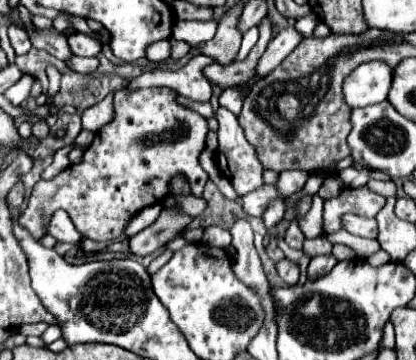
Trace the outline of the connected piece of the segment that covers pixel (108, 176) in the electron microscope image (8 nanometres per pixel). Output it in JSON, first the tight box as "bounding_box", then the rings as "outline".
{"bounding_box":[19,87,209,241],"outline":[[[123,87],[113,97],[115,117],[95,133],[93,143],[85,149],[85,155],[81,163],[71,165],[63,169],[55,179],[51,181],[39,181],[33,187],[31,201],[23,215],[19,217],[19,225],[25,227],[33,239],[41,239],[47,229],[53,213],[57,209],[67,211],[77,231],[81,231],[83,237],[93,241],[107,241],[107,239],[119,239],[123,235],[123,227],[129,223],[129,219],[141,211],[147,205],[153,205],[161,201],[167,193],[167,181],[175,173],[185,173],[193,195],[201,197],[205,183],[209,181],[209,175],[199,165],[199,155],[205,149],[205,135],[207,135],[207,119],[199,113],[183,107],[177,103],[177,91],[171,87],[153,87],[153,89],[135,89],[129,91],[129,87]]]}

